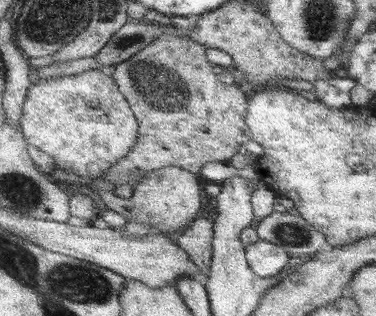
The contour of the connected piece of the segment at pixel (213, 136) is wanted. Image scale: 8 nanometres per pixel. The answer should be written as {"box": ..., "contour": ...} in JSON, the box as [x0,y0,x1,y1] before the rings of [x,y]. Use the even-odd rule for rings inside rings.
{"box":[105,32,253,186],"contour":[[[165,32],[154,44],[128,61],[115,66],[113,78],[127,97],[139,120],[139,139],[135,147],[118,164],[105,174],[112,184],[136,186],[147,172],[169,166],[179,166],[199,174],[204,164],[228,162],[240,146],[253,140],[247,123],[247,108],[251,96],[246,97],[237,85],[226,85],[218,80],[214,68],[206,58],[206,47],[191,40],[189,36],[172,36]]]}

